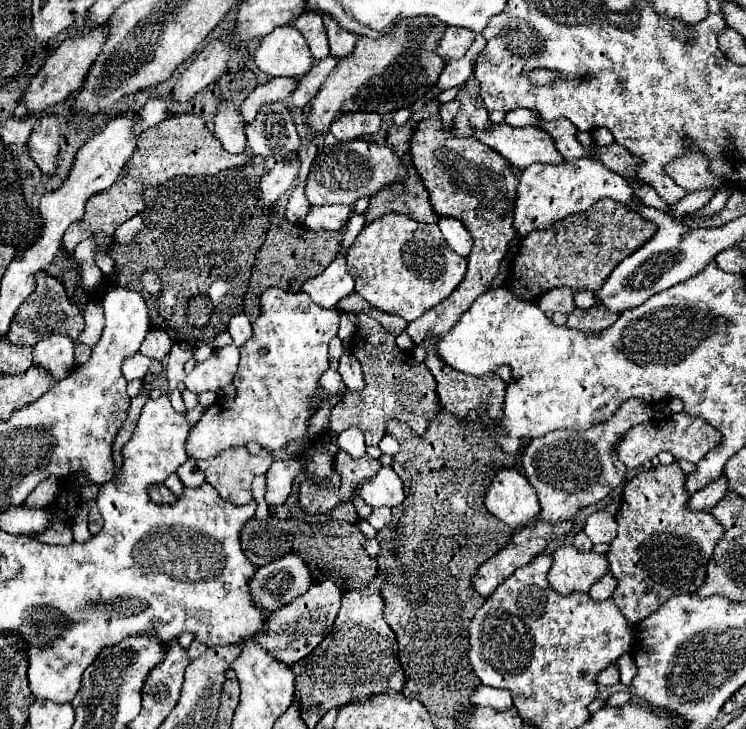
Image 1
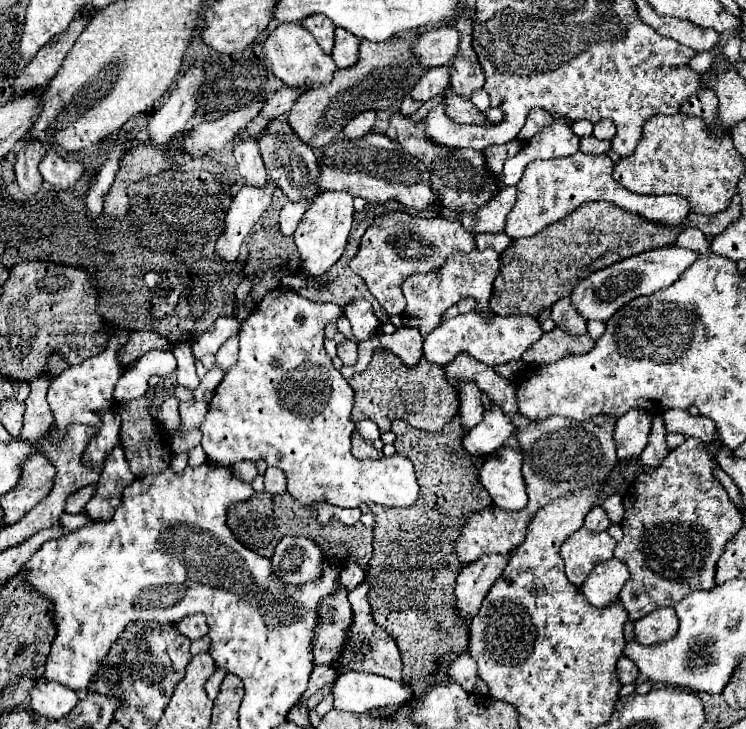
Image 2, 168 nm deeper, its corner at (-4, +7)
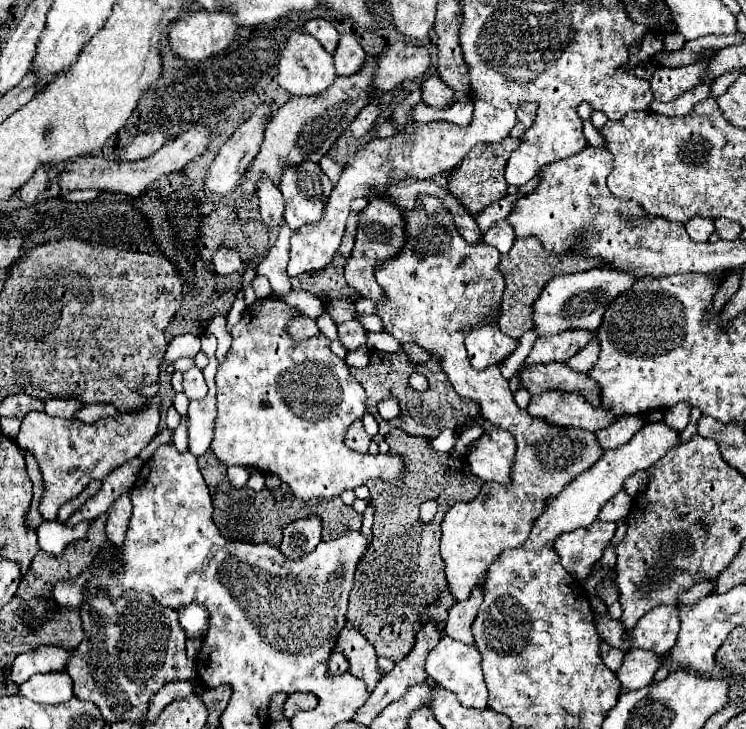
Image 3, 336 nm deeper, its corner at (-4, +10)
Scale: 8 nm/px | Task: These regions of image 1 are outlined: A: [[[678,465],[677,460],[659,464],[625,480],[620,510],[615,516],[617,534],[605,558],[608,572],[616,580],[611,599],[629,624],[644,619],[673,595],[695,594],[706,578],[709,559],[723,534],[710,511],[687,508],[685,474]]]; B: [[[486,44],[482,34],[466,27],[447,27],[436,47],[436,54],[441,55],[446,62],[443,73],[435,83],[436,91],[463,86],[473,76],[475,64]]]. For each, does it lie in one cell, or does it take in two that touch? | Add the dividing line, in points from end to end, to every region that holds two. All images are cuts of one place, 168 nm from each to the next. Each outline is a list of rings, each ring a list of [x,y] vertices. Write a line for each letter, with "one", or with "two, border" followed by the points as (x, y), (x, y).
A: one
B: two, border (477, 34), (462, 57), (450, 59), (446, 62)

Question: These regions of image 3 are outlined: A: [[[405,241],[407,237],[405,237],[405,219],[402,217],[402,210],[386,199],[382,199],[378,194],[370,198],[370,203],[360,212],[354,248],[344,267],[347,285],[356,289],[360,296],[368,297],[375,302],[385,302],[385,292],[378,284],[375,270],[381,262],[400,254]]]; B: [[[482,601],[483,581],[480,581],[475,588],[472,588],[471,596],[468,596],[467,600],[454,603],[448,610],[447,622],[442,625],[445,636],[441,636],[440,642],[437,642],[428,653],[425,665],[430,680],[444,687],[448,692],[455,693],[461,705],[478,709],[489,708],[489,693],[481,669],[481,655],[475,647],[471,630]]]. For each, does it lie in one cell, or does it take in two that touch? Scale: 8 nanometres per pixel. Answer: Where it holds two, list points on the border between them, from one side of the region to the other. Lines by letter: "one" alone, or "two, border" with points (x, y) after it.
A: one
B: two, border (445, 636), (451, 636), (462, 642), (473, 644)

